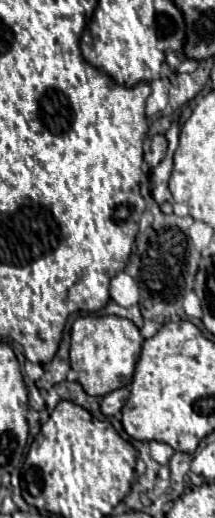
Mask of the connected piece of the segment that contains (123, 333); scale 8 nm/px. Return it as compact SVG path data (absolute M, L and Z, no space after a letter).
M117 315L79 317L71 329L71 369L77 371L85 393L103 397L119 387L127 387L133 379L143 341L139 327L129 319Z

